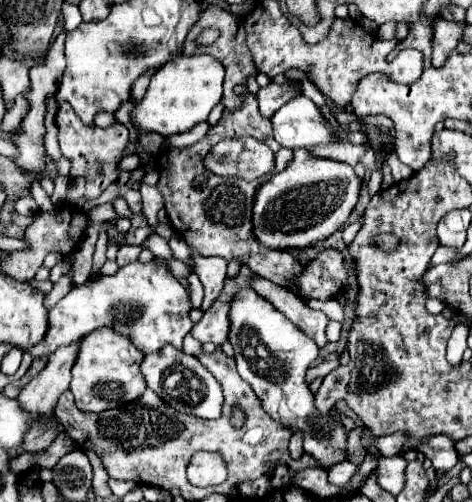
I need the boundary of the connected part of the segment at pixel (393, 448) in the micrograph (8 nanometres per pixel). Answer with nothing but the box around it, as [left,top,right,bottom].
[375,434,411,456]

